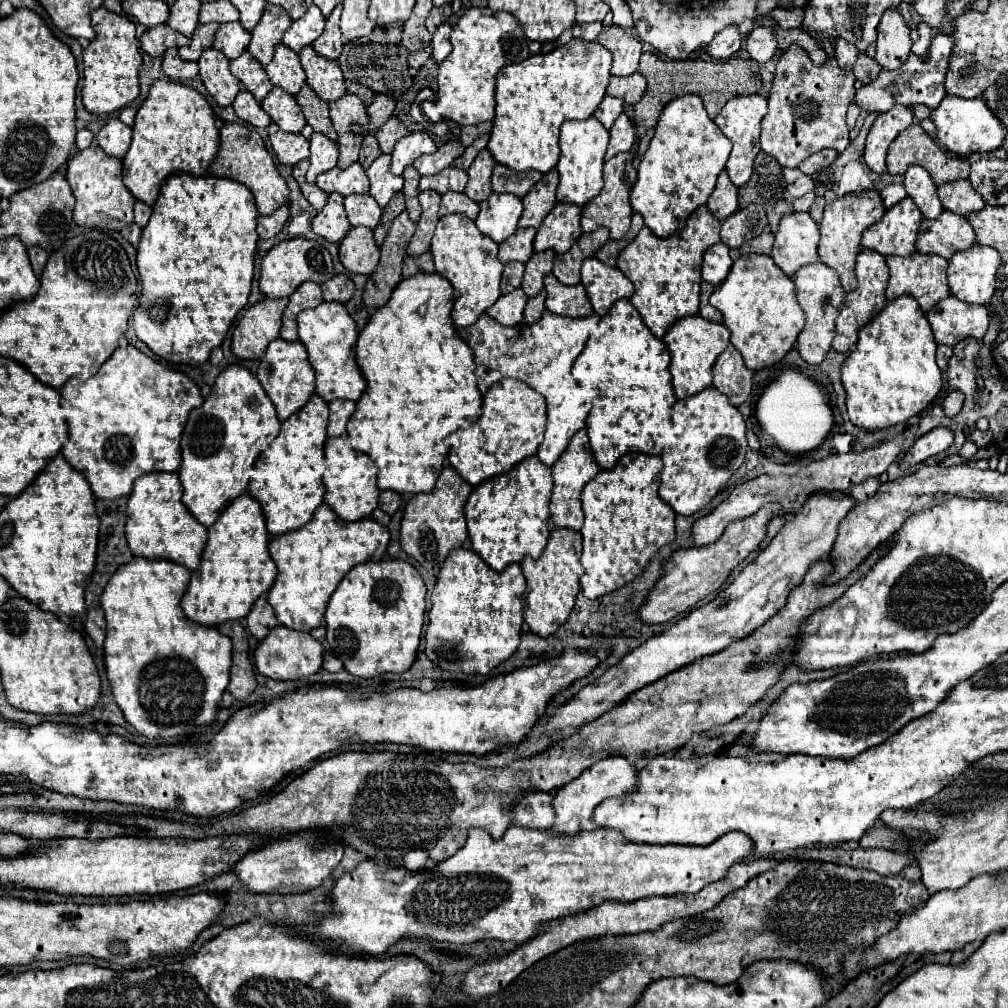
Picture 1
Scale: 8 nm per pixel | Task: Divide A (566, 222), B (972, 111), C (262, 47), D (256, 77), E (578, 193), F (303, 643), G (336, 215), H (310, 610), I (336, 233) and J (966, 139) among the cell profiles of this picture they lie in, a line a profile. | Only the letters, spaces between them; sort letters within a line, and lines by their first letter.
A
B J
C
D
E
F
G I
H

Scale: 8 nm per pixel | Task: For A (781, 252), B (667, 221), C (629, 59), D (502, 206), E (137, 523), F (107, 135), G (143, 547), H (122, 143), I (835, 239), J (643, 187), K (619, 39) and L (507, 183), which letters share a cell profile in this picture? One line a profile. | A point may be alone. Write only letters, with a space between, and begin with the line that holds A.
A
B J
C K
D
E G
F H
I
L

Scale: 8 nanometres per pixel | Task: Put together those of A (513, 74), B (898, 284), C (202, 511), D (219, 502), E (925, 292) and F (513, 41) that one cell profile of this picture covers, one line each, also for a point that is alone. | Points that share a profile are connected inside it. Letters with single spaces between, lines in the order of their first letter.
A
B E
C D
F

